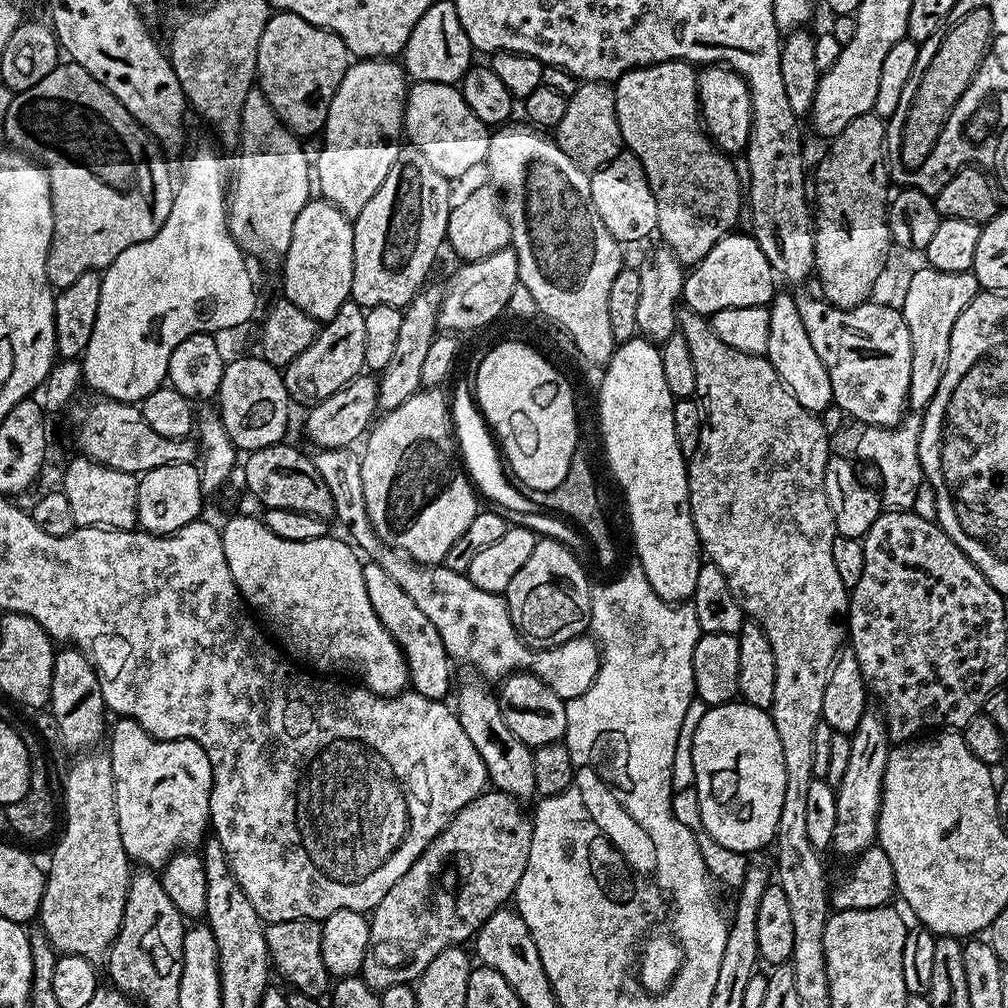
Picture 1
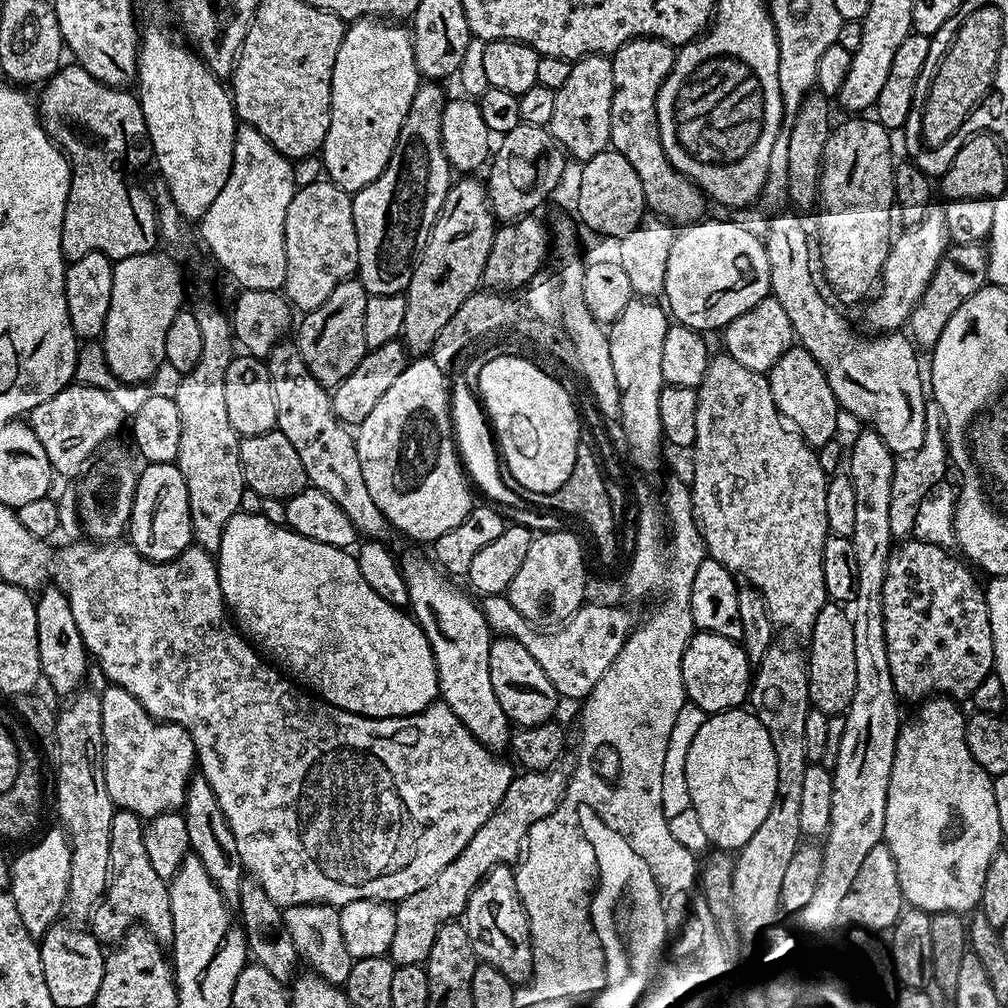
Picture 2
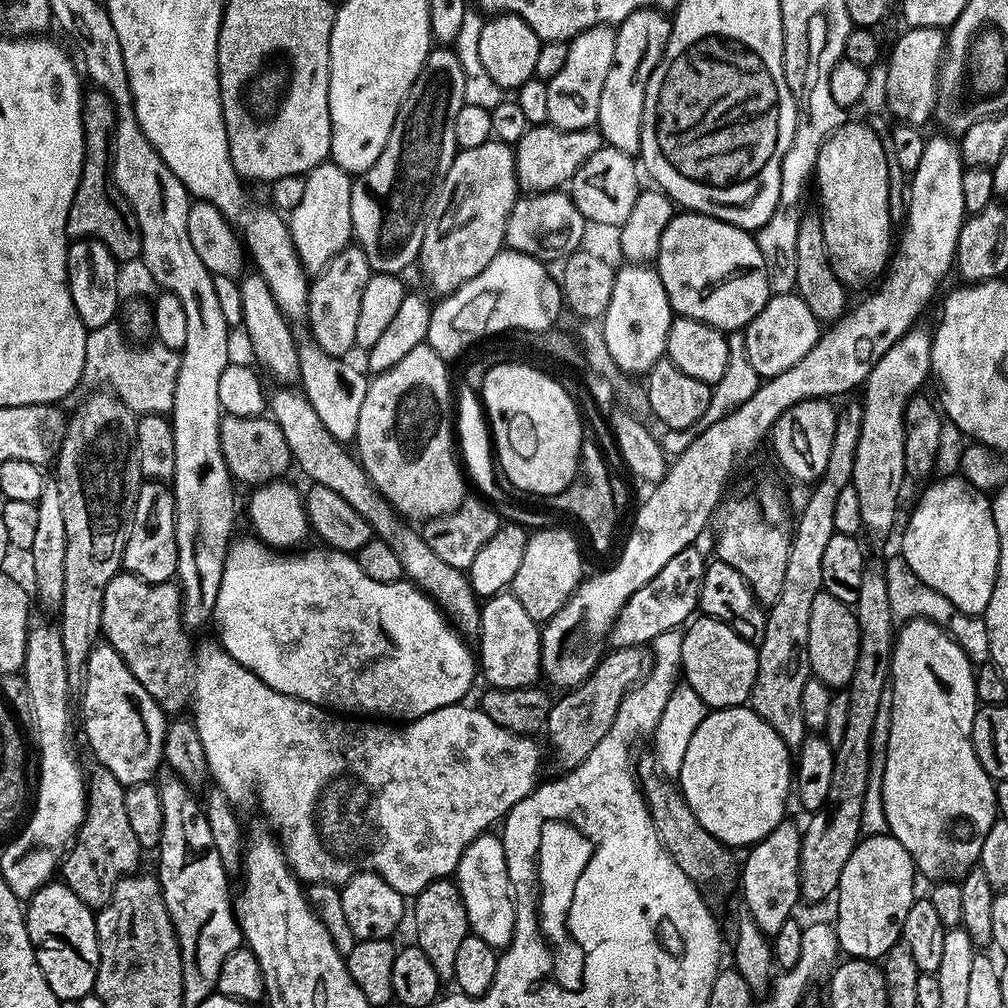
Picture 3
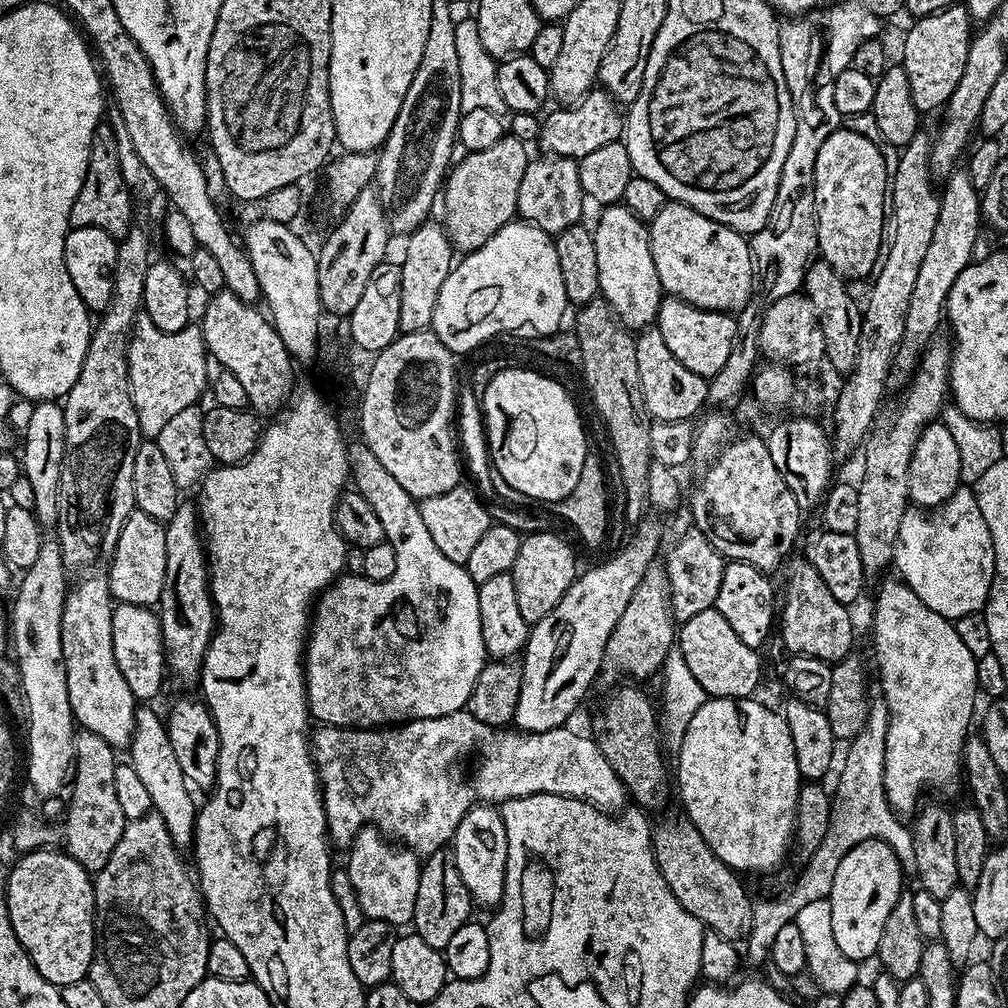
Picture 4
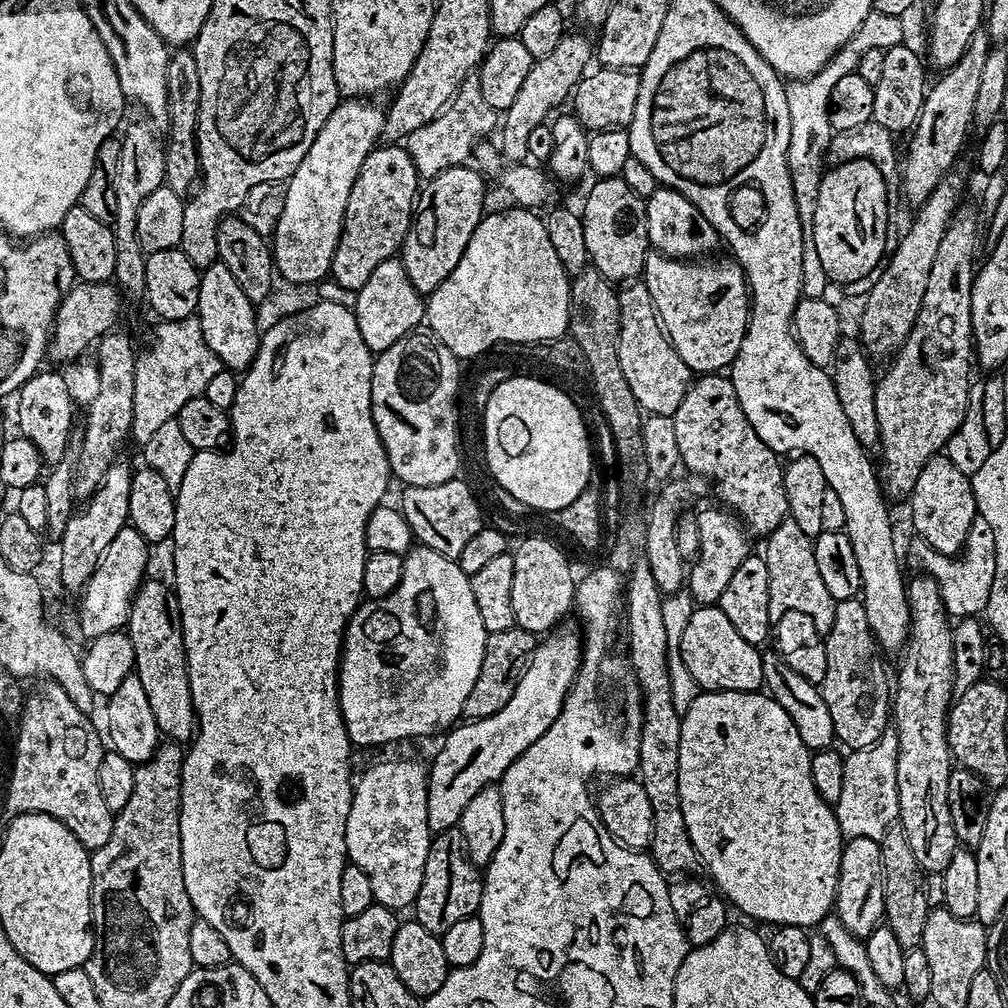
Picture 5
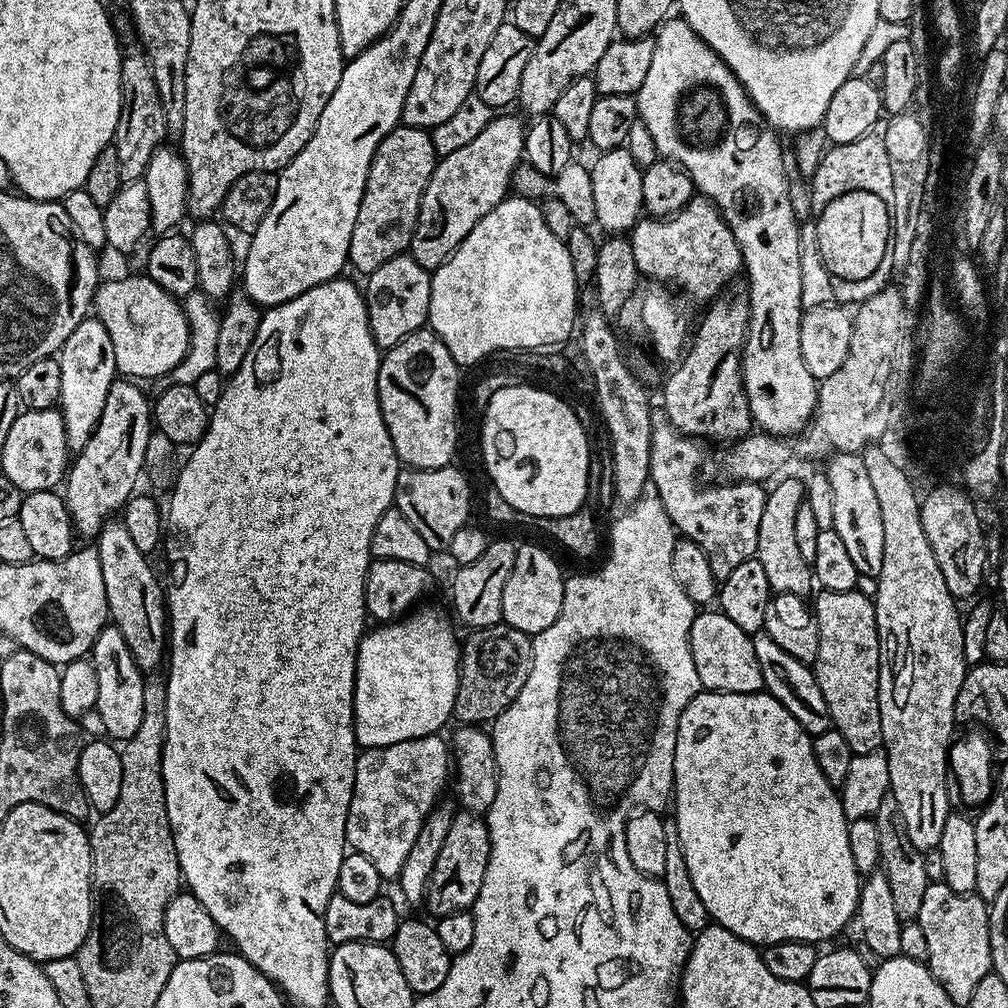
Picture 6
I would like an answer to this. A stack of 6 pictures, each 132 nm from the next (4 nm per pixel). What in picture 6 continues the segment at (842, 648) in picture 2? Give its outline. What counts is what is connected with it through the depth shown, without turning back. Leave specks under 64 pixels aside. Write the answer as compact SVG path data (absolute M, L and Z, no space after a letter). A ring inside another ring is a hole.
M787 476L780 478L785 480L777 479L771 485L773 488L767 489L766 510L762 510L762 522L758 526L755 559L764 563L766 578L773 593L793 592L807 597L808 591L814 588L814 572L810 564L803 560L795 538L795 518L801 515L806 504L806 484L803 479L799 480L796 476Z

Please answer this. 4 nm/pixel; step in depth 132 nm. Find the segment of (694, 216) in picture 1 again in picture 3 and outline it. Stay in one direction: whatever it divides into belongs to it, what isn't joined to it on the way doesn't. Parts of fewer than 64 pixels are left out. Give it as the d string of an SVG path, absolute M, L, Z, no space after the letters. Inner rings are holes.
M636 8L634 14L627 16L616 28L614 62L602 86L602 98L598 102L598 118L595 127L603 136L607 147L627 156L635 157L640 151L646 86L650 82L650 74L654 74L666 50L671 29L671 19L658 8Z

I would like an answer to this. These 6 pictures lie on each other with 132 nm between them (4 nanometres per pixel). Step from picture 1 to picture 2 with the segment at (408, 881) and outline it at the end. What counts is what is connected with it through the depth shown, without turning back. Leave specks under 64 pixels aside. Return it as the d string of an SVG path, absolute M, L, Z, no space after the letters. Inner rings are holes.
M553 766L544 772L524 770L513 775L510 786L506 786L506 794L502 794L499 806L490 814L490 818L486 818L486 822L482 822L482 826L466 842L462 852L435 878L426 882L422 890L414 890L414 894L395 905L394 940L390 949L393 964L399 966L427 961L437 930L442 924L463 917L464 907L477 882L497 864L511 865L521 859L529 826L535 820L549 816L564 796L570 776L562 769L563 767Z

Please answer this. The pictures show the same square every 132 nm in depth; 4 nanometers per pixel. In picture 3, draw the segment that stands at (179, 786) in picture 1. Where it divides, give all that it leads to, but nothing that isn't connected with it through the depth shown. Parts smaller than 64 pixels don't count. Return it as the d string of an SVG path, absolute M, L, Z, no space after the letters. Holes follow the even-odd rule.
M100 642L93 647L84 667L84 678L80 700L78 696L78 716L84 719L84 736L88 739L88 748L96 755L95 763L101 768L110 770L114 778L122 785L147 784L161 771L164 759L164 735L169 721L166 713L150 694L146 694L146 686L130 674L124 659L107 642Z

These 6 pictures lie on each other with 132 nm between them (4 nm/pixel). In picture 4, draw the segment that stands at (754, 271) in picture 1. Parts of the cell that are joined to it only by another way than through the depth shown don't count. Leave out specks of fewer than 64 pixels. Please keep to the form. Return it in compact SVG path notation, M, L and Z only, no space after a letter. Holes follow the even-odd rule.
M668 202L650 221L648 237L654 270L658 270L660 287L668 296L676 296L695 308L729 314L739 314L753 303L754 265L745 233L714 222L690 206Z

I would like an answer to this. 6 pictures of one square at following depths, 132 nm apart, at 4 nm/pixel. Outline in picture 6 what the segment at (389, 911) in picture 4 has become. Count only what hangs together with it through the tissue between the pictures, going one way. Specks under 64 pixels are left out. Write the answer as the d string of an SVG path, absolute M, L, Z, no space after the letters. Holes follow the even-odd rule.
M443 735L419 736L417 740L407 740L391 744L385 748L369 748L361 751L356 758L356 777L352 787L352 801L348 807L346 822L346 844L351 851L366 854L370 862L385 881L395 881L406 862L406 854L414 846L421 828L424 826L426 813L429 811L428 796L436 792L450 776L450 748Z

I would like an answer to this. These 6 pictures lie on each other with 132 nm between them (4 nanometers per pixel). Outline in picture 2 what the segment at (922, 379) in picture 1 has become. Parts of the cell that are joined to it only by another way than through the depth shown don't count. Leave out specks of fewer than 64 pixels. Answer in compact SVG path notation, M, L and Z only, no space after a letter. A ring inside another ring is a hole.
M952 244L940 268L934 272L934 278L930 278L922 298L912 311L912 317L908 319L907 327L912 328L910 336L917 349L931 350L935 348L938 338L942 338L942 330L946 330L946 322L950 322L950 318L954 318L954 310L958 310L958 306L962 306L962 302L966 302L966 298L970 298L970 294L974 294L987 283L989 283L987 247L984 244Z

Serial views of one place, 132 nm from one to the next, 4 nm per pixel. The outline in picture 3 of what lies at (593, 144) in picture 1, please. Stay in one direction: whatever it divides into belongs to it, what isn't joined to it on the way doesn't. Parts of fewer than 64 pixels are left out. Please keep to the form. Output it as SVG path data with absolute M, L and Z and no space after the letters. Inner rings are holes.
M598 24L582 30L567 41L566 62L563 63L562 70L558 70L558 74L554 74L554 78L547 81L546 99L550 110L548 123L553 128L569 132L595 125L598 118L598 102L602 98L602 86L614 62L615 41L616 28L607 24Z

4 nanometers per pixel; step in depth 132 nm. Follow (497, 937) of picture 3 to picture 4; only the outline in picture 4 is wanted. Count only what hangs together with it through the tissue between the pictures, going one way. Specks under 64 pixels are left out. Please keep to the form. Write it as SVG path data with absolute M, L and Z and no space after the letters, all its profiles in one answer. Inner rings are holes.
M483 802L477 803L458 822L458 830L452 838L450 851L458 866L458 874L462 874L462 882L466 882L466 890L473 901L487 910L499 905L506 882L506 858L508 857L508 839L506 838L506 822L504 813L499 807Z

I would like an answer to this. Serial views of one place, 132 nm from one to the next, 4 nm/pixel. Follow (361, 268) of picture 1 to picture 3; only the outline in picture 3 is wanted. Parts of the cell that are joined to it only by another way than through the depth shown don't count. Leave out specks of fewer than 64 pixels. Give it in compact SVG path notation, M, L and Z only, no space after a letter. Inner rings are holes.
M436 46L429 52L418 78L410 86L406 98L400 103L390 138L386 138L386 150L378 154L378 162L370 166L366 174L368 188L353 187L350 194L350 218L355 243L366 254L373 273L394 272L404 274L417 263L422 238L426 234L428 215L436 201L438 190L458 151L454 138L454 118L464 105L465 75L458 62L458 54L448 46Z

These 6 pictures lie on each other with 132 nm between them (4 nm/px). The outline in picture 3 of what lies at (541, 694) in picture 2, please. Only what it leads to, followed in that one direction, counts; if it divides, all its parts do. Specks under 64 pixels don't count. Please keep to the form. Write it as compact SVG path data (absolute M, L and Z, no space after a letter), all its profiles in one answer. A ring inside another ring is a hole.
M505 590L497 596L487 597L483 601L480 609L480 630L478 641L480 640L480 652L478 648L478 668L494 688L530 688L541 679L540 671L540 633L541 625L522 607L522 602L513 596L511 591Z

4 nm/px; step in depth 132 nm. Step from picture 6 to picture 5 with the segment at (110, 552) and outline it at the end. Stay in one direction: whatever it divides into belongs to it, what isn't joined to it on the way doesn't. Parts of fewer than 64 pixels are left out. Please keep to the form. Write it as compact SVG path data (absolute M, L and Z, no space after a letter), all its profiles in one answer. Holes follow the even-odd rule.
M145 579L132 597L126 631L136 655L134 675L138 682L142 682L142 690L146 690L146 699L150 702L150 711L160 728L161 737L172 742L191 741L197 731L198 721L188 681L184 628L180 625L180 613L173 589L169 585L167 588L160 580Z

